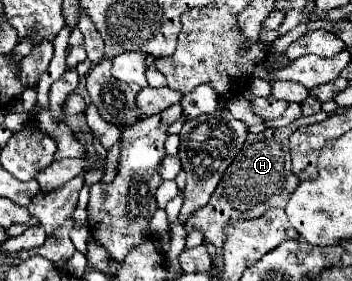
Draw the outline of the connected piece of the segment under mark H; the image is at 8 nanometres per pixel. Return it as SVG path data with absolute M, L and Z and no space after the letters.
M324 111L310 115L310 117L300 117L292 121L286 127L280 129L266 129L264 133L248 133L244 147L236 155L236 159L230 163L226 169L224 177L220 179L220 185L212 193L210 201L206 207L198 209L186 223L186 229L200 229L206 237L206 243L214 245L216 249L222 247L224 243L224 229L228 227L230 221L238 219L256 219L262 217L268 209L280 207L284 209L290 195L294 189L300 185L300 179L292 175L290 171L290 149L288 149L288 137L294 133L298 127L308 125L308 123L318 123L324 121L328 115Z

